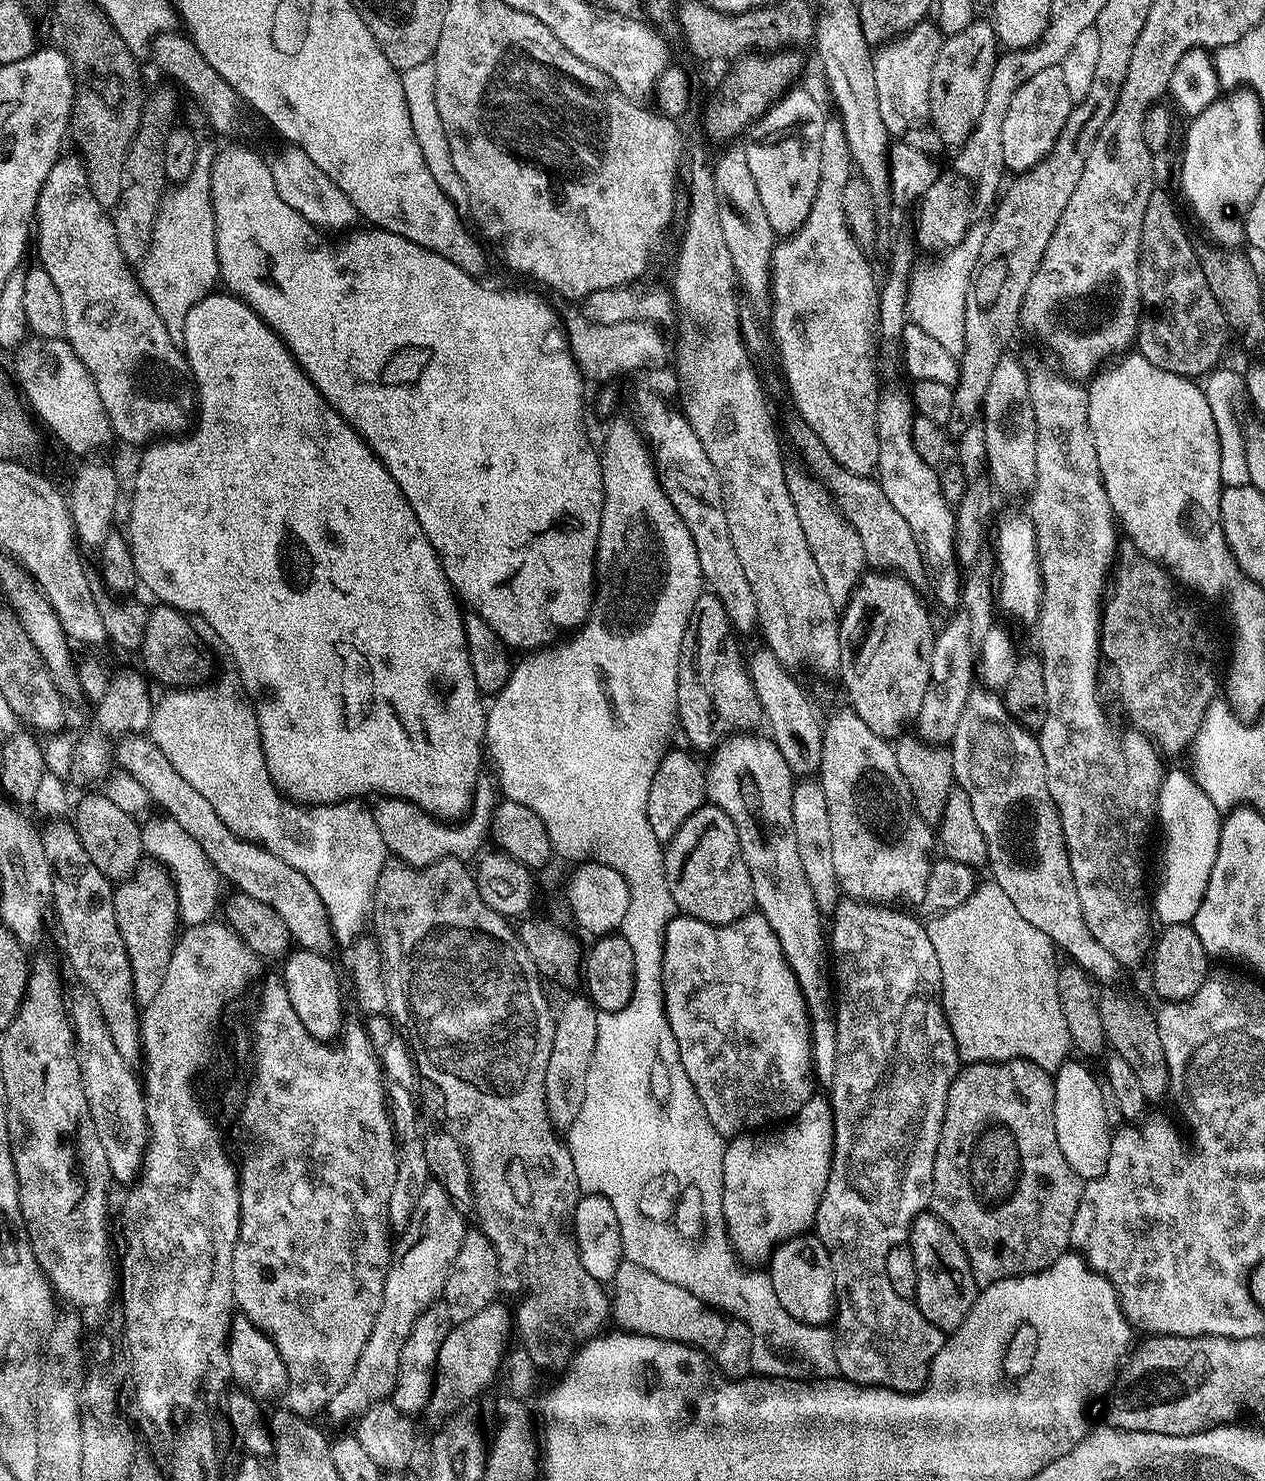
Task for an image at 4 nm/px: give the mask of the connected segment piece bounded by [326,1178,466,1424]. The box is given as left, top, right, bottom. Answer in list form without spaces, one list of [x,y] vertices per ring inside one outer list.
[[[432,1178],[429,1179],[423,1192],[418,1195],[419,1209],[423,1212],[424,1218],[420,1216],[413,1216],[409,1220],[409,1224],[405,1226],[404,1231],[399,1233],[398,1236],[398,1251],[392,1257],[392,1263],[388,1266],[388,1273],[386,1274],[386,1286],[382,1290],[382,1306],[378,1306],[378,1318],[374,1318],[374,1330],[370,1330],[370,1338],[366,1338],[366,1346],[362,1346],[362,1354],[358,1354],[358,1366],[354,1366],[354,1374],[350,1374],[348,1384],[342,1386],[342,1390],[338,1394],[334,1394],[334,1398],[330,1398],[330,1402],[326,1406],[326,1416],[329,1416],[334,1423],[340,1424],[343,1420],[349,1420],[349,1422],[355,1421],[363,1412],[369,1408],[371,1404],[377,1404],[380,1400],[387,1400],[391,1397],[392,1391],[396,1388],[398,1382],[398,1362],[400,1361],[400,1355],[402,1354],[402,1346],[406,1346],[406,1338],[410,1338],[410,1330],[414,1326],[414,1322],[418,1322],[418,1318],[424,1311],[432,1304],[437,1303],[443,1297],[444,1287],[446,1286],[446,1278],[450,1274],[452,1269],[452,1263],[454,1258],[458,1258],[458,1246],[462,1246],[462,1238],[466,1231],[466,1216],[457,1208],[456,1203],[452,1200],[448,1192],[440,1184],[440,1181]]]

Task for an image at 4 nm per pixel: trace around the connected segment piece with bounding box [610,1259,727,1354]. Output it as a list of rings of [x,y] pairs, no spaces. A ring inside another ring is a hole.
[[[624,1259],[610,1282],[610,1316],[615,1327],[635,1336],[672,1339],[679,1344],[691,1344],[705,1354],[715,1353],[722,1345],[726,1320],[717,1309],[711,1308],[702,1298],[694,1298],[690,1290],[665,1282],[658,1274],[642,1270],[634,1262]],[[668,1292],[672,1294],[672,1332],[668,1332]]]

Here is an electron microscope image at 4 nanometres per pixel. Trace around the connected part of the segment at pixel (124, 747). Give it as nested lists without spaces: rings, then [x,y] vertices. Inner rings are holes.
[[[128,734],[124,740],[118,744],[118,751],[115,753],[114,760],[123,771],[130,774],[142,786],[142,790],[148,792],[149,801],[161,808],[163,815],[169,820],[178,822],[198,846],[202,846],[202,854],[210,858],[210,862],[216,867],[217,877],[229,880],[233,884],[235,891],[242,895],[249,895],[250,898],[266,902],[278,912],[279,917],[289,928],[291,939],[301,948],[309,948],[312,952],[331,953],[334,948],[334,937],[332,927],[328,921],[322,900],[310,886],[308,879],[294,866],[282,862],[274,854],[267,852],[259,844],[251,844],[249,840],[243,840],[240,836],[235,836],[218,818],[214,806],[170,766],[170,758],[158,750],[158,746],[144,734]],[[120,763],[120,764],[119,764]],[[225,876],[225,877],[224,877]]]

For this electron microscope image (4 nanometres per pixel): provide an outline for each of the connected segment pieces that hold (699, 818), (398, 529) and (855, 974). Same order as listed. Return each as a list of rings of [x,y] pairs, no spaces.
[[[704,803],[664,848],[664,877],[677,909],[707,924],[733,924],[753,911],[756,899],[750,870],[738,846],[738,830],[721,808]]]
[[[216,290],[201,298],[194,306],[190,306],[190,314],[186,314],[186,322],[184,323],[182,351],[185,360],[188,361],[190,379],[194,385],[194,396],[198,401],[198,415],[195,417],[194,427],[191,429],[191,432],[193,431],[192,437],[189,440],[160,438],[149,443],[143,449],[145,452],[140,456],[140,465],[137,466],[136,472],[132,476],[133,506],[126,525],[126,539],[128,550],[132,552],[137,581],[141,585],[145,584],[157,596],[155,599],[159,603],[166,604],[170,608],[177,608],[178,611],[185,614],[200,616],[206,622],[210,622],[210,626],[218,634],[220,644],[223,647],[228,647],[228,652],[232,655],[237,670],[240,671],[241,681],[239,680],[239,683],[242,685],[243,695],[250,701],[256,713],[256,726],[260,729],[260,745],[264,751],[266,766],[270,770],[270,778],[275,782],[278,791],[283,792],[288,799],[296,801],[297,804],[309,806],[336,804],[340,800],[368,798],[364,796],[373,792],[376,798],[392,797],[408,800],[441,822],[459,821],[469,811],[476,780],[482,775],[480,756],[482,760],[486,704],[482,699],[480,688],[474,682],[474,670],[470,670],[470,654],[466,650],[466,636],[464,634],[464,616],[462,611],[460,612],[461,605],[458,603],[458,597],[453,592],[452,585],[449,584],[440,565],[440,560],[436,556],[434,546],[430,546],[410,502],[406,502],[398,482],[394,482],[394,478],[390,478],[390,470],[386,470],[386,466],[374,455],[367,442],[324,401],[322,394],[314,386],[314,382],[310,382],[310,378],[300,369],[300,364],[292,356],[291,350],[281,342],[280,336],[275,330],[245,300],[241,300],[240,297],[231,295],[227,291]]]
[[[841,899],[835,912],[830,916],[830,972],[836,975],[834,979],[834,1063],[832,1065],[832,1161],[830,1174],[826,1178],[826,1190],[818,1202],[814,1234],[826,1246],[828,1257],[834,1270],[834,1286],[836,1287],[836,1315],[834,1317],[834,1335],[836,1337],[836,1361],[840,1367],[839,1375],[843,1379],[859,1384],[865,1388],[889,1388],[892,1392],[915,1394],[927,1385],[928,1375],[932,1369],[934,1358],[944,1345],[946,1336],[938,1326],[921,1314],[915,1303],[906,1298],[898,1298],[894,1286],[890,1286],[890,1278],[886,1278],[886,1254],[894,1250],[894,1246],[905,1243],[908,1232],[917,1214],[925,1211],[932,1202],[932,1179],[934,1178],[934,1158],[938,1154],[938,1142],[942,1134],[942,1122],[946,1110],[946,1098],[956,1079],[956,1073],[961,1067],[960,1055],[956,1052],[956,1043],[952,1031],[944,1017],[940,1006],[940,971],[938,958],[934,954],[934,946],[930,946],[928,929],[923,923],[908,917],[899,916],[896,910],[885,910],[858,900]]]

